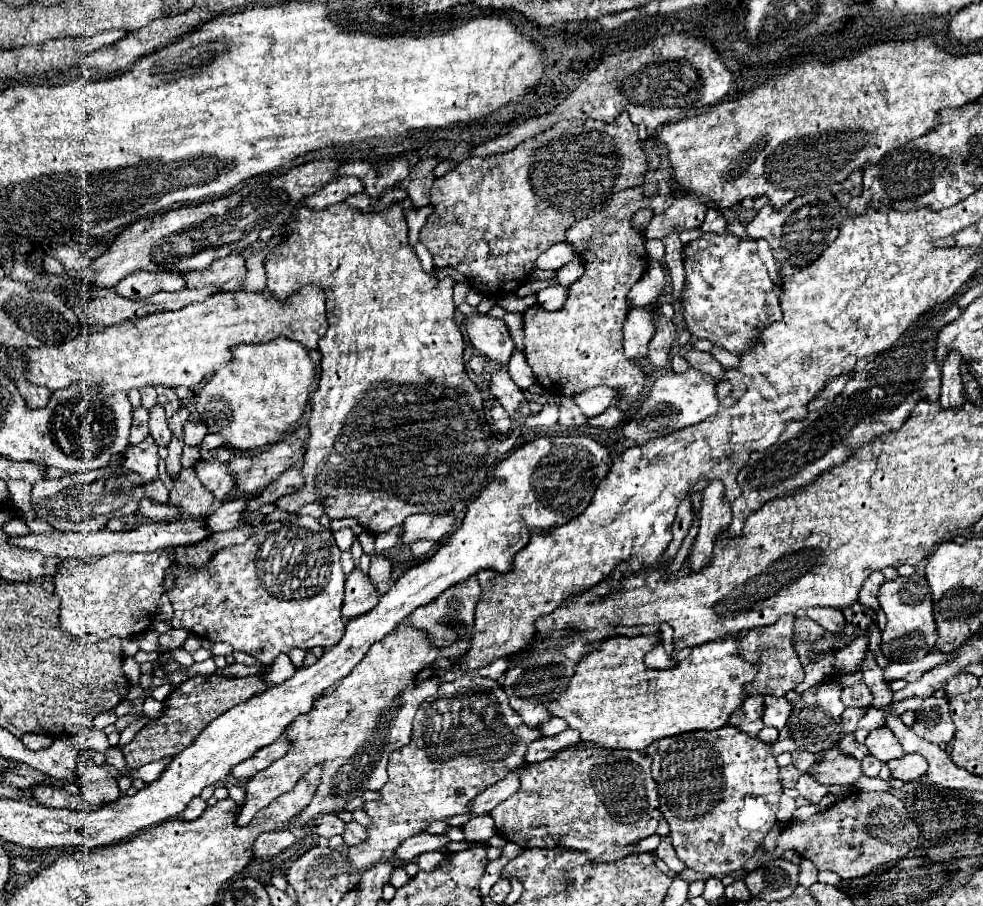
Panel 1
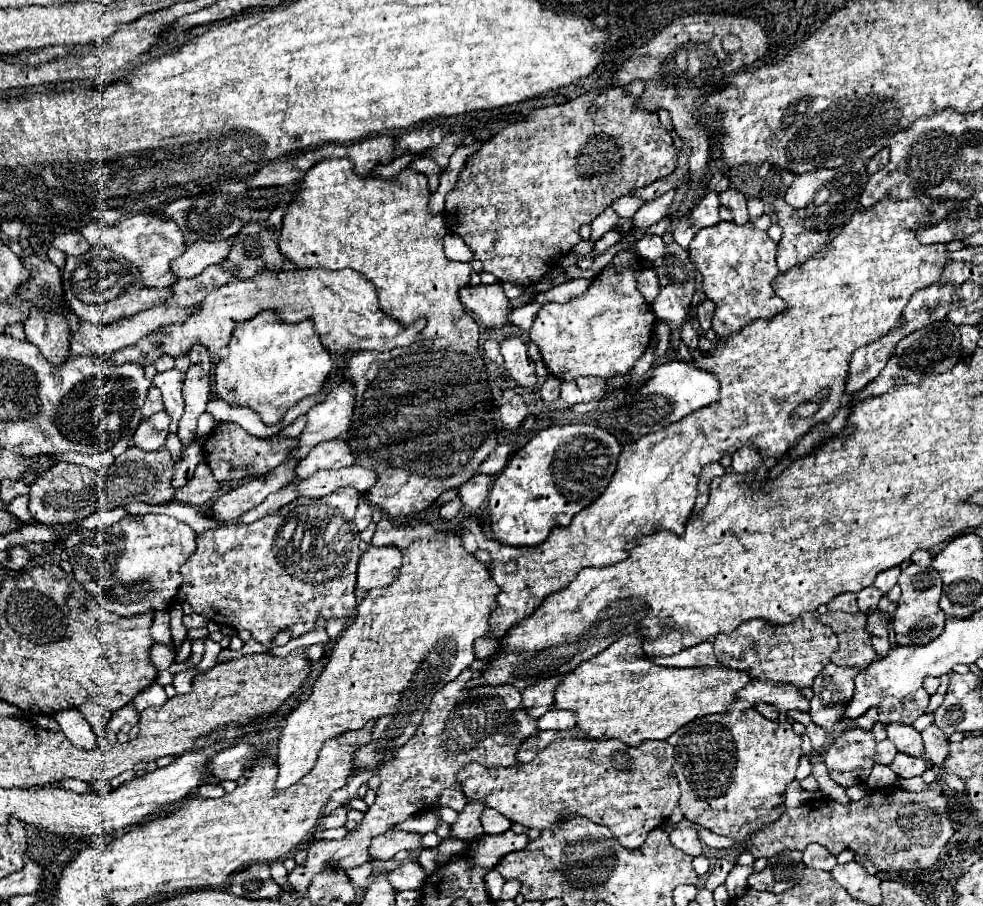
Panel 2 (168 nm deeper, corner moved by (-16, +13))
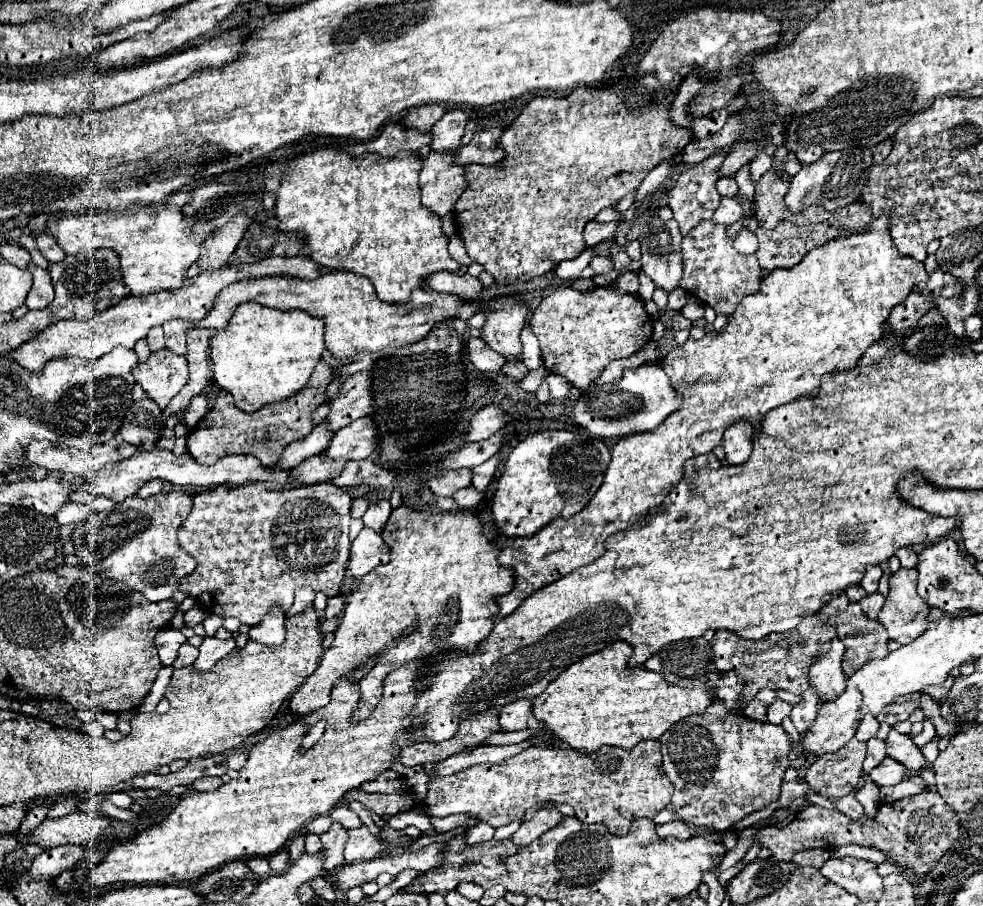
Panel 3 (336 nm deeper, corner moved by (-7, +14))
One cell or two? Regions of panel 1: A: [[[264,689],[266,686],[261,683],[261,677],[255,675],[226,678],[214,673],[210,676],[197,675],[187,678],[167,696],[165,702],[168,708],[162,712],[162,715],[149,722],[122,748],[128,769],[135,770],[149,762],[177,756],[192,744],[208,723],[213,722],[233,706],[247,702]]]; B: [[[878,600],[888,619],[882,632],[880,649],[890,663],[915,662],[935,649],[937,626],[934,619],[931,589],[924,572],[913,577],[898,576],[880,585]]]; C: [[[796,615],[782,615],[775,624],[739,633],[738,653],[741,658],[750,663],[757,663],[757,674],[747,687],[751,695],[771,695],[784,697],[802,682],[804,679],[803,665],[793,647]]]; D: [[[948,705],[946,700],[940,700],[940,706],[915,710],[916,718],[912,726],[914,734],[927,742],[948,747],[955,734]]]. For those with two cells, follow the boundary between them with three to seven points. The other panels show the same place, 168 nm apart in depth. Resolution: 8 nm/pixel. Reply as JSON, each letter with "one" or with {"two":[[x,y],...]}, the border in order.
{"A":"one","B":"one","C":"one","D":"one"}

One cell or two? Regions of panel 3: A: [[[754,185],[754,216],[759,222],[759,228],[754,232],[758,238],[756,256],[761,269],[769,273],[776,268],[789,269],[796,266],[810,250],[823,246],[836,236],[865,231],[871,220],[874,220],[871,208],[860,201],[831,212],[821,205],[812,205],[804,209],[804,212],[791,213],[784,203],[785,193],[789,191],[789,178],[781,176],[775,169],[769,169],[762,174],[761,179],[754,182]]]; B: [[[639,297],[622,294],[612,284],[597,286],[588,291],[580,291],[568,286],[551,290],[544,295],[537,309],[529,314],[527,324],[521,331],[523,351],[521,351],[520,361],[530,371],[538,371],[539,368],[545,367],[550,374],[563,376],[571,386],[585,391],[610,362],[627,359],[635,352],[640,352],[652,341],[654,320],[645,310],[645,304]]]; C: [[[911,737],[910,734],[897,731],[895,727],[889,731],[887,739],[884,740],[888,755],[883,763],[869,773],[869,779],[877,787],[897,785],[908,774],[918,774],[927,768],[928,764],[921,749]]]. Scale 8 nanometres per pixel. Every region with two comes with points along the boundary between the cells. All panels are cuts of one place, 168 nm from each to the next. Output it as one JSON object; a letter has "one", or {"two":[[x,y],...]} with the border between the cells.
{"A":"one","B":{"two":[[526,324],[538,341],[544,366]]},"C":{"two":[[887,755],[892,759],[896,759],[909,773]]}}

